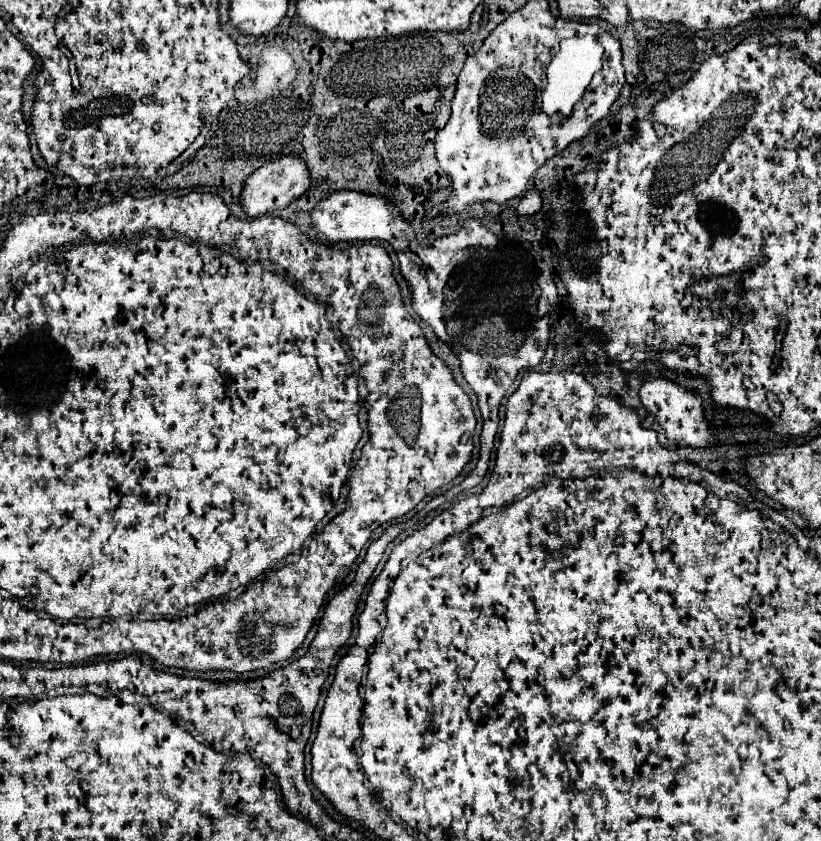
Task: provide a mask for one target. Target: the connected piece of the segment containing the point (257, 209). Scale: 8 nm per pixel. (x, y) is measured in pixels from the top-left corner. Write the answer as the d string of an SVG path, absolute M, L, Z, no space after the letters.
M282 156L276 162L264 164L254 174L248 176L248 180L244 182L244 188L238 196L238 204L248 218L258 218L272 210L286 208L292 200L300 198L308 186L310 186L310 176L308 176L304 160L294 158L294 156Z

